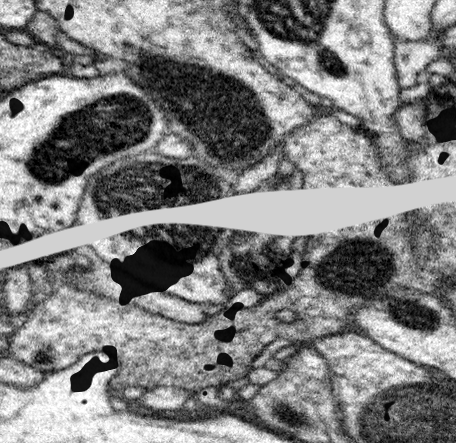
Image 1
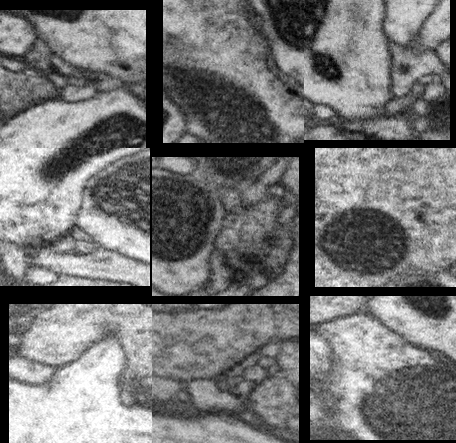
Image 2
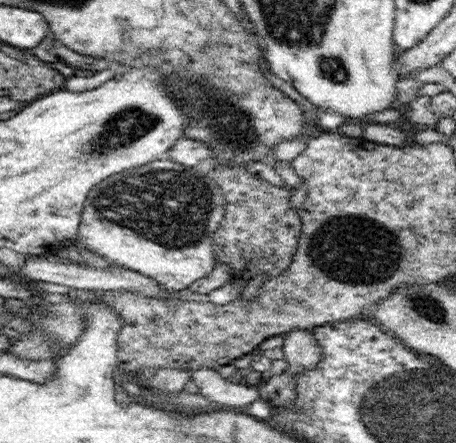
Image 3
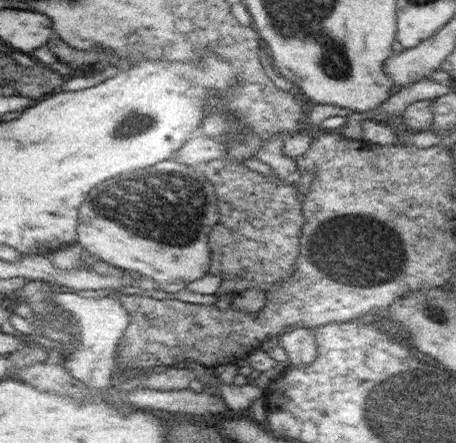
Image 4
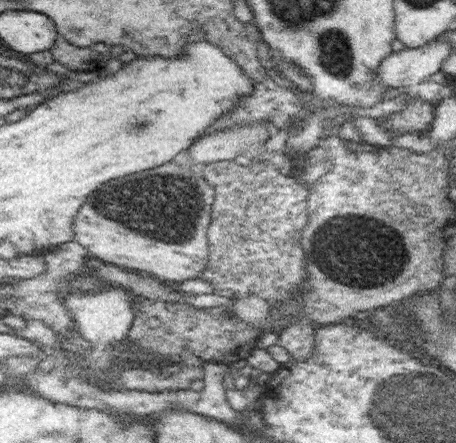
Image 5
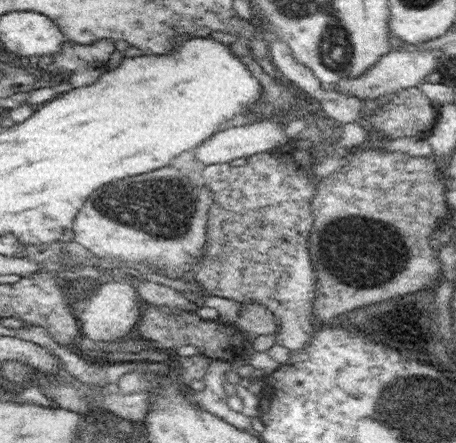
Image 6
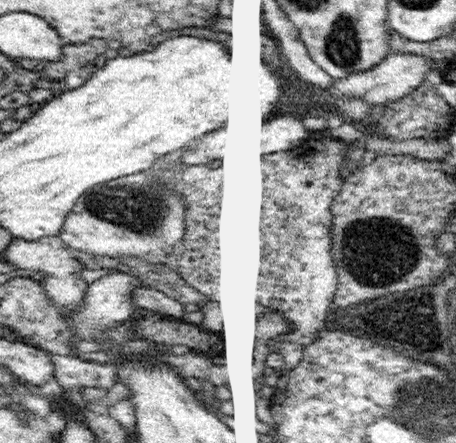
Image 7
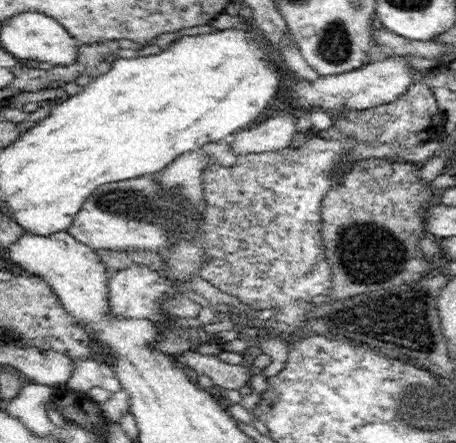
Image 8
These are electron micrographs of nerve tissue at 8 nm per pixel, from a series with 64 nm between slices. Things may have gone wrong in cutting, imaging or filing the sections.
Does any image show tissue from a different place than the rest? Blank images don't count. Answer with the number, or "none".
none

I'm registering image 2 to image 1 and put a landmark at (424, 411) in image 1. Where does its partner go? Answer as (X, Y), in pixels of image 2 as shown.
(427, 395)

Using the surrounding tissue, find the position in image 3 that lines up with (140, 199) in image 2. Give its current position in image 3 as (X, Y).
(142, 209)

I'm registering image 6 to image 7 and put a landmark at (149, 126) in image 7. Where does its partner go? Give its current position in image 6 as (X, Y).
(165, 125)

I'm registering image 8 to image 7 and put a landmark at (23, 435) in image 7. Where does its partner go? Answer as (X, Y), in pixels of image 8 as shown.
(35, 434)

